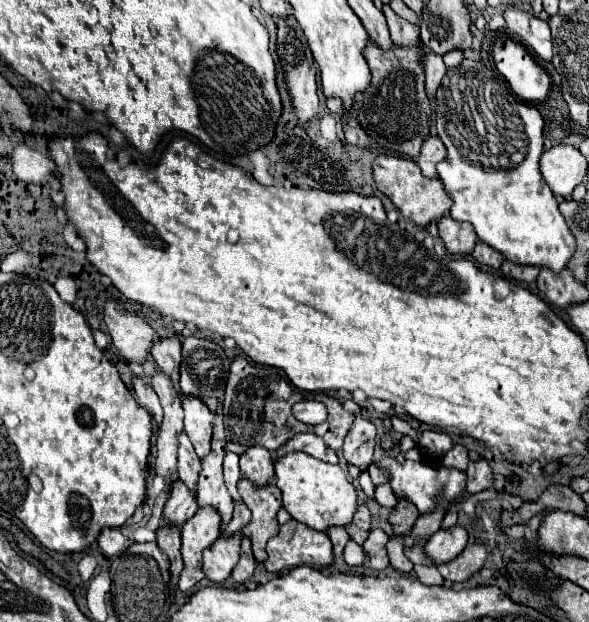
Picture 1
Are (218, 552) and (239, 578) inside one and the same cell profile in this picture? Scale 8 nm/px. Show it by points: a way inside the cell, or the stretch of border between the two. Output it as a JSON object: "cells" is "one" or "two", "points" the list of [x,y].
{"cells":"two","points":[[231,579],[232,570],[234,570],[236,564],[238,564],[238,562],[240,561],[242,536]]}

